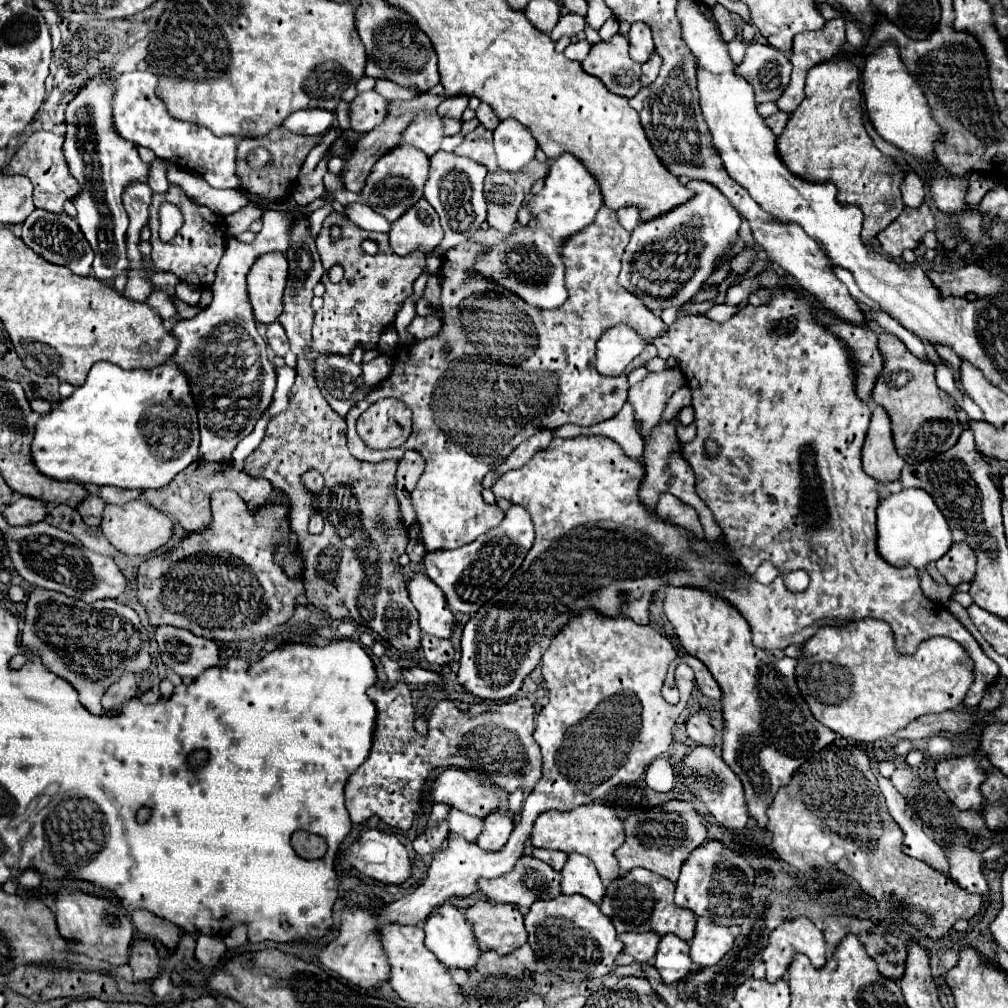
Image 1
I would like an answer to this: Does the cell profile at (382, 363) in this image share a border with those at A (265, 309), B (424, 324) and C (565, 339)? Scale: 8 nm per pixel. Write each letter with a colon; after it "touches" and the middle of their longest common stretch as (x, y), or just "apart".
A: apart
B: apart
C: touches (387, 377)

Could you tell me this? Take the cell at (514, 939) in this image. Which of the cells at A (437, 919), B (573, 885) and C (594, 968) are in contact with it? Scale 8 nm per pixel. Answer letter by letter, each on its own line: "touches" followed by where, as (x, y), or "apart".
A: touches (471, 931)
B: apart
C: touches (524, 926)

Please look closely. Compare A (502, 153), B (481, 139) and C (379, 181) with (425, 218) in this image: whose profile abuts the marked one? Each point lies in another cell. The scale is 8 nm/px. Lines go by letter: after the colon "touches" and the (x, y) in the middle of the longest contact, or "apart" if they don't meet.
A: apart
B: apart
C: touches (407, 210)

